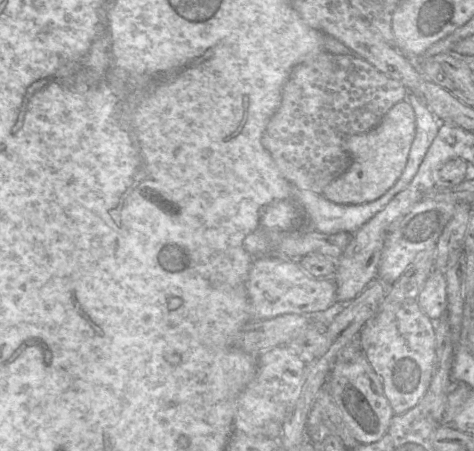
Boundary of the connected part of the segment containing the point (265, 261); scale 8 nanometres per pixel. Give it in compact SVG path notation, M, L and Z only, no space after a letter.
M275 257L254 259L247 279L249 320L272 319L285 314L311 314L337 304L334 280L312 277L301 268L298 260Z

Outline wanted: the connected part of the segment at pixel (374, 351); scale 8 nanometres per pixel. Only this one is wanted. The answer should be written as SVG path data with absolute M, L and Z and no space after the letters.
M416 300L406 301L396 312L377 312L359 332L362 352L379 377L394 415L413 408L426 393L435 362L435 323L421 310Z

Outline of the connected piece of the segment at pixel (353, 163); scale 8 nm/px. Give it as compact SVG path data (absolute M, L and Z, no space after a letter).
M409 101L393 105L373 129L349 136L344 149L350 157L348 169L323 191L336 204L362 204L374 201L391 188L401 176L415 136L415 111Z

